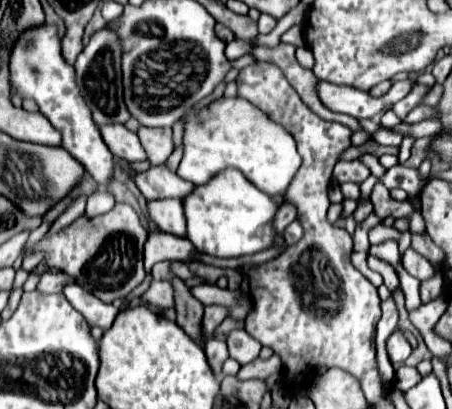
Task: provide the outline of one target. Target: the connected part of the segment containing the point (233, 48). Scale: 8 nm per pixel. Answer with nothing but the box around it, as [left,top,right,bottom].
[225,39,251,61]

